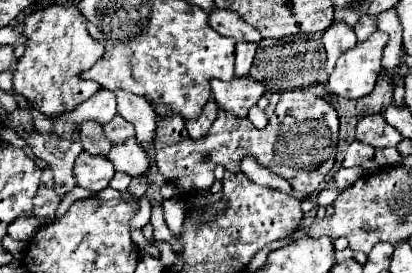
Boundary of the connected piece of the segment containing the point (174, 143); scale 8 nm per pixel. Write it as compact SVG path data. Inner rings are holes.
M308 90L282 92L268 126L258 130L250 122L238 126L234 114L218 112L206 138L188 138L184 118L170 114L158 120L156 132L156 166L166 182L174 184L186 196L204 196L214 184L214 168L224 166L228 172L238 172L238 162L244 156L254 156L260 166L270 168L278 176L286 178L294 190L318 192L328 180L336 162L338 142L338 114L324 98L310 94Z

